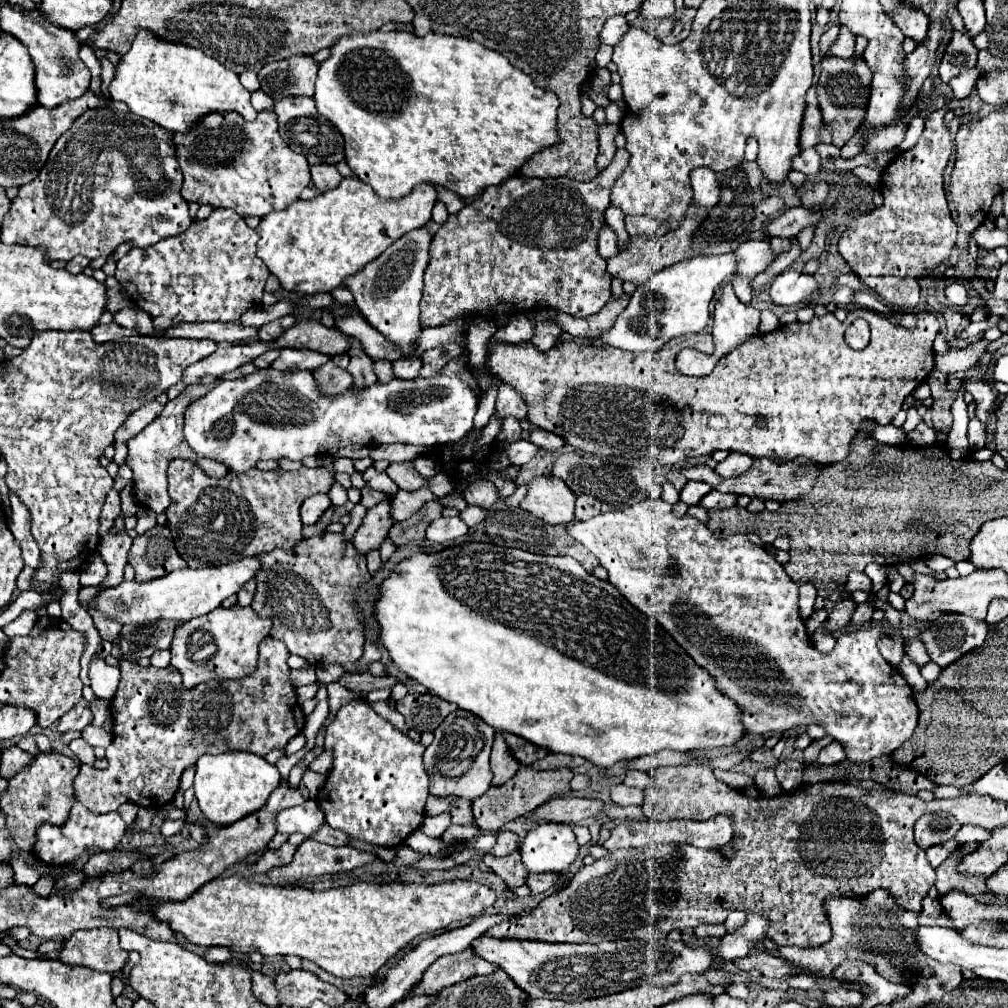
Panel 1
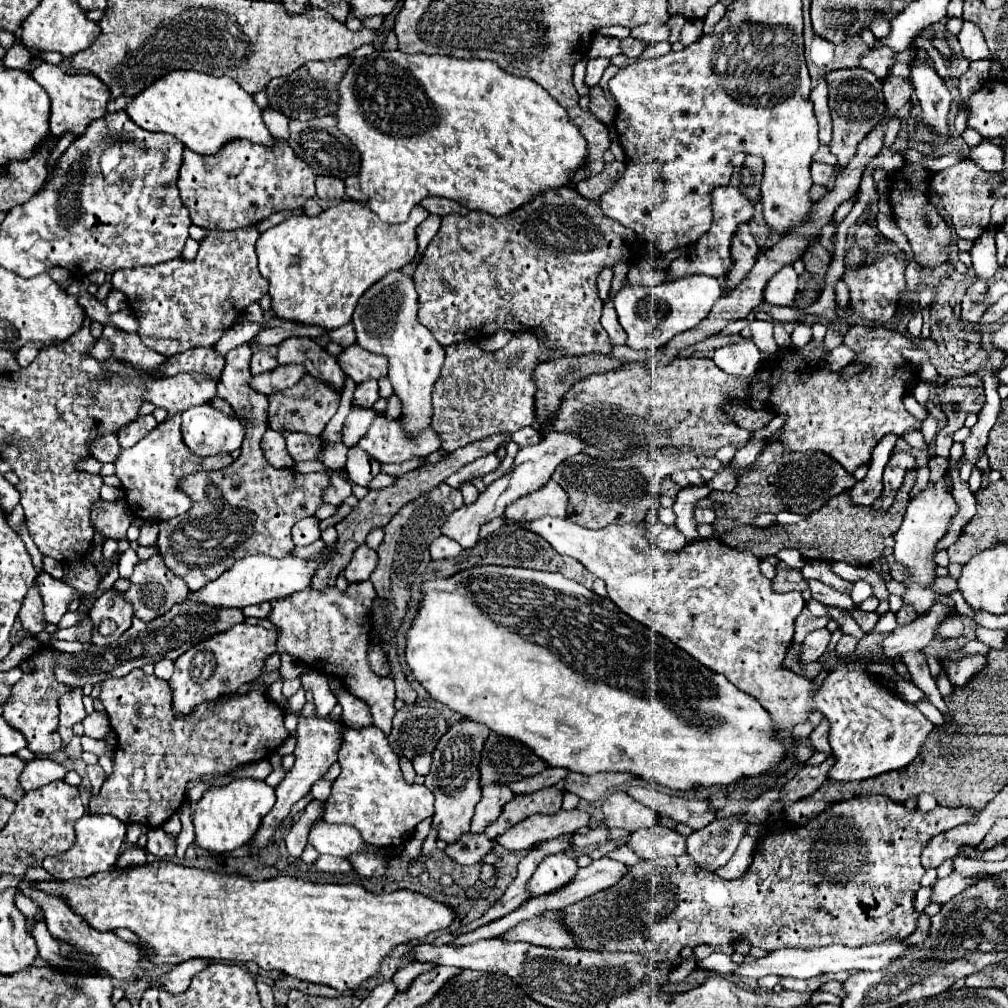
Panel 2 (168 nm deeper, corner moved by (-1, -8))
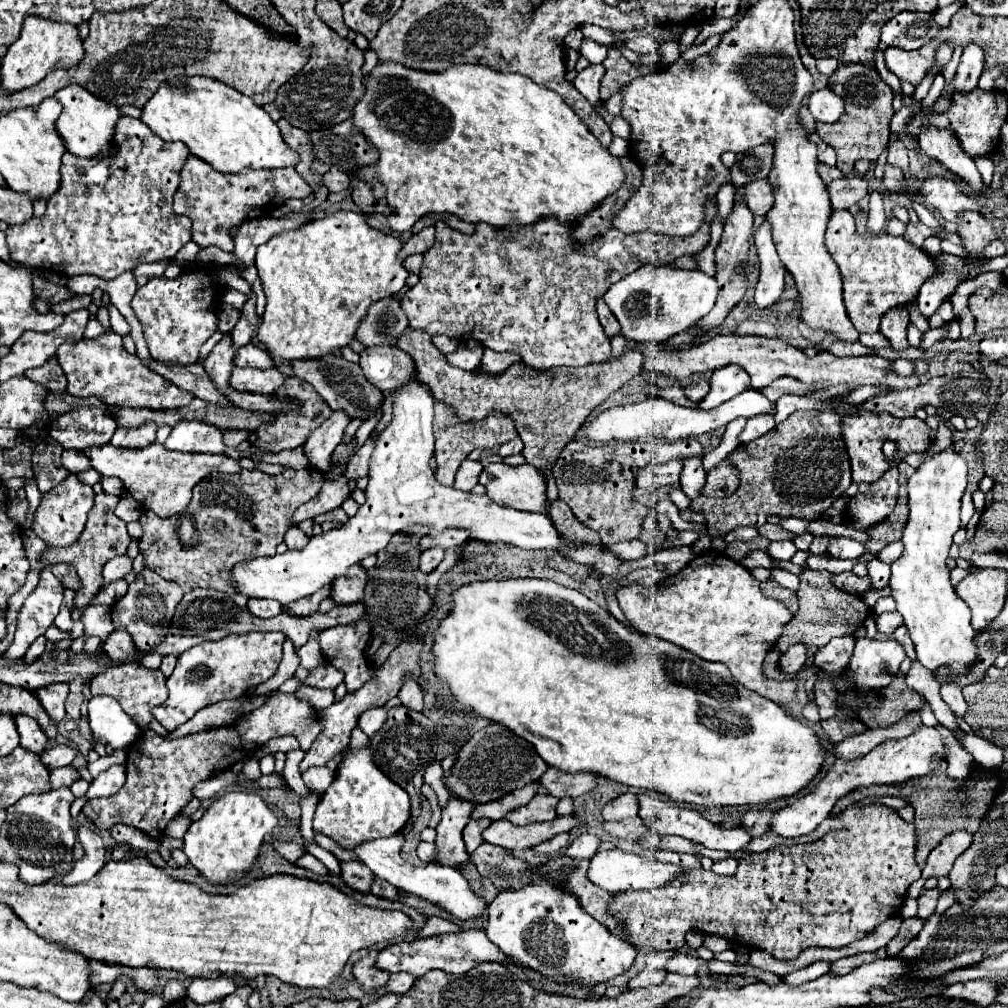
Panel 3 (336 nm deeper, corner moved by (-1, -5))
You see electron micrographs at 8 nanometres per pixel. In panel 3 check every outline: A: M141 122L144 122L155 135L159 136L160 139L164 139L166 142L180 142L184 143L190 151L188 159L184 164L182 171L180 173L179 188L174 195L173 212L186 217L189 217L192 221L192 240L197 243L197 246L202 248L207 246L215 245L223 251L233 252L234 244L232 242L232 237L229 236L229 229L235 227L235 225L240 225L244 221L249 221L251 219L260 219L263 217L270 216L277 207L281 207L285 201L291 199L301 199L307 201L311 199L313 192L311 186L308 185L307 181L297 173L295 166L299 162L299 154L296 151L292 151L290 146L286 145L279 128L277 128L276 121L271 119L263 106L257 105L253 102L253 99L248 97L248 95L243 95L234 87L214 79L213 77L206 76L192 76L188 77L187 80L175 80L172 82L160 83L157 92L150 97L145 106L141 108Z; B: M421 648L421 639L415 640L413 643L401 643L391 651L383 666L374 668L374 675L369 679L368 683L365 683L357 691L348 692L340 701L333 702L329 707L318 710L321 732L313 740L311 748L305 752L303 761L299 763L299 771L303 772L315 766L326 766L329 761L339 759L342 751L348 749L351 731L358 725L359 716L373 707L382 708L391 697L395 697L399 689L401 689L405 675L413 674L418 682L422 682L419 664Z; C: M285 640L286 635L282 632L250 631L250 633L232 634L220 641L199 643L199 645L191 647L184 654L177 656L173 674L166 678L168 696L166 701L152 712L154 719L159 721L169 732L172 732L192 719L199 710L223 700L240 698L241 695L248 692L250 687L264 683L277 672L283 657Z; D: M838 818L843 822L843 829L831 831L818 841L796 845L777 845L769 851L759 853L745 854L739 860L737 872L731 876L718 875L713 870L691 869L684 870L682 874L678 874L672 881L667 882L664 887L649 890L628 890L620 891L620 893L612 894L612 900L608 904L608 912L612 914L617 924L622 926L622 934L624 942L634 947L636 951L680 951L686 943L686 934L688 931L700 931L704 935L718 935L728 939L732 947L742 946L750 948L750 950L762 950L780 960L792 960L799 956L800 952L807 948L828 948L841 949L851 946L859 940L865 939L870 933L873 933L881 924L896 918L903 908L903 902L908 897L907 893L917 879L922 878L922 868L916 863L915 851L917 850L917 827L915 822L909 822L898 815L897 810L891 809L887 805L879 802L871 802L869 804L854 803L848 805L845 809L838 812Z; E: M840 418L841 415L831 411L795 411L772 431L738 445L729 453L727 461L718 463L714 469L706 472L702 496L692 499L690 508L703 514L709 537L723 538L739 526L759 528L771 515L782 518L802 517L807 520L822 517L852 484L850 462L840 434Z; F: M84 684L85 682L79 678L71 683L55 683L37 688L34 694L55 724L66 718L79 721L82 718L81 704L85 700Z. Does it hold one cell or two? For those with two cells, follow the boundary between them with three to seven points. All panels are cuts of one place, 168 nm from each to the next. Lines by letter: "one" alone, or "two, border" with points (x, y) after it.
A: two, border (190, 154), (201, 158), (222, 173), (237, 173), (248, 168), (294, 166)
B: one
C: one
D: one
E: two, border (726, 462), (737, 471), (738, 486), (732, 493), (726, 496), (702, 496)
F: two, border (68, 683), (68, 695), (64, 702), (64, 711), (67, 717)

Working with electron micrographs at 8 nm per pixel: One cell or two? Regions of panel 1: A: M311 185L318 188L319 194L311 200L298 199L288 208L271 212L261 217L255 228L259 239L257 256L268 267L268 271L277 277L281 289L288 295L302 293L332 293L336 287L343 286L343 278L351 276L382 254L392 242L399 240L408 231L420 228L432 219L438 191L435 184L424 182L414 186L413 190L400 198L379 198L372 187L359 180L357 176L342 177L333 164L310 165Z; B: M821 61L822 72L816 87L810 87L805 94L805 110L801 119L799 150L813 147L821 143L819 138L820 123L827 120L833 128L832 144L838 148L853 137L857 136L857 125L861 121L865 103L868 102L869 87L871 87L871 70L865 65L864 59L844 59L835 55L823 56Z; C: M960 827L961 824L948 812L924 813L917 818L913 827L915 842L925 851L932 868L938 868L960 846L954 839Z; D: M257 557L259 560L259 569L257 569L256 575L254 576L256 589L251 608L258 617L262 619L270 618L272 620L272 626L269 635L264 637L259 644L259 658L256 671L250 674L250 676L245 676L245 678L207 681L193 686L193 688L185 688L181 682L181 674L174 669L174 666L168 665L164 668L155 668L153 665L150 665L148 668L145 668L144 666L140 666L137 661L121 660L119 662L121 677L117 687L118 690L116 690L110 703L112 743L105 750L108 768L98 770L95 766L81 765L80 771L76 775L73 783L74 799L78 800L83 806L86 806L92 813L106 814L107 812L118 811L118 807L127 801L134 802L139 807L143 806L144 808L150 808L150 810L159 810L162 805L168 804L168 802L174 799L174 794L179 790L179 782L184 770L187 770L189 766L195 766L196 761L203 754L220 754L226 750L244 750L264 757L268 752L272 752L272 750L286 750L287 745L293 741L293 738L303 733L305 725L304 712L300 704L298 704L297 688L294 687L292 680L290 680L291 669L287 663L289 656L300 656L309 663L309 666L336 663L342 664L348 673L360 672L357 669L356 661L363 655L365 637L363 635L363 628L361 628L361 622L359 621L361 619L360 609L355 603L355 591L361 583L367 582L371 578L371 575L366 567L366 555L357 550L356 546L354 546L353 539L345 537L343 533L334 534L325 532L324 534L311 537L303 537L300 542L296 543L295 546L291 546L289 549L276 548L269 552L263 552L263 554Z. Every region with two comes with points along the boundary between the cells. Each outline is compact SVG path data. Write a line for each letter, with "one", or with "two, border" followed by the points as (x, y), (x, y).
A: two, border (343, 177), (334, 187), (319, 192)
B: two, border (815, 87), (816, 101), (823, 118)
C: two, border (953, 839), (929, 845), (924, 850)
D: two, border (269, 634), (271, 637), (279, 639), (291, 654)

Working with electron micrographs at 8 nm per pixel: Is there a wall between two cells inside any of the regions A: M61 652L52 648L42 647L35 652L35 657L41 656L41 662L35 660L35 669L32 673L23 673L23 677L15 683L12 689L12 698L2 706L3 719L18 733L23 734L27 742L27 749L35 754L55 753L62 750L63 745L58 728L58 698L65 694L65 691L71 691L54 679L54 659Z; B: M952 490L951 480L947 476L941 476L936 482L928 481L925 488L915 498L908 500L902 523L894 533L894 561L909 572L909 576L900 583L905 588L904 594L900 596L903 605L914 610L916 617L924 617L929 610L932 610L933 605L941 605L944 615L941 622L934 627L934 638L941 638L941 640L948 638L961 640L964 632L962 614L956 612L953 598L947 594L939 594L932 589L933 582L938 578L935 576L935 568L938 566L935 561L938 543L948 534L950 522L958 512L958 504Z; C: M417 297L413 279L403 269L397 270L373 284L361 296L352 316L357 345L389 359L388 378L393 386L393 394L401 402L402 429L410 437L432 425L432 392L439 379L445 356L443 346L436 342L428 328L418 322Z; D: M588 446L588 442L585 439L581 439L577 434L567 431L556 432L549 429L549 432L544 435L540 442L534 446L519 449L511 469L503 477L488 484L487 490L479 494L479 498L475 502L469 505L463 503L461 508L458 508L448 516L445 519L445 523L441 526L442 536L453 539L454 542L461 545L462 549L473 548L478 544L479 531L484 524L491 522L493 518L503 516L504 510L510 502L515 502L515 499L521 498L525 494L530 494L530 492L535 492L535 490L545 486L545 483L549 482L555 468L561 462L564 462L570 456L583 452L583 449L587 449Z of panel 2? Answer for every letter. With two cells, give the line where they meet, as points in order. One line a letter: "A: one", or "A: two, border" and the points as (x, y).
A: one
B: one
C: one
D: one

